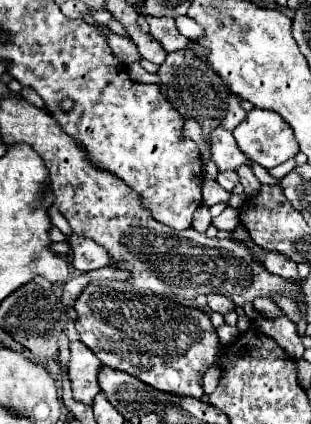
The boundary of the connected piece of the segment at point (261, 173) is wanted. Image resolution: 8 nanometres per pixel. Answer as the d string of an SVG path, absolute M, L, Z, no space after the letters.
M253 163L252 171L262 184L275 185L280 182L280 179L273 178L264 167L256 163Z

